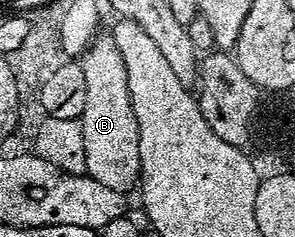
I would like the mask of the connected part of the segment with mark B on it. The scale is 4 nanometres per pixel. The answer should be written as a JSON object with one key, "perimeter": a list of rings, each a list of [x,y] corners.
{"perimeter":[[[105,30],[97,31],[96,35],[92,37],[91,44],[84,49],[82,53],[82,63],[84,66],[84,73],[86,74],[86,110],[82,110],[80,115],[80,133],[82,134],[82,146],[84,147],[84,171],[87,175],[92,176],[98,182],[102,182],[102,186],[110,186],[110,190],[118,190],[121,193],[127,193],[127,188],[132,188],[136,184],[136,179],[141,179],[142,176],[142,120],[138,115],[138,108],[132,105],[132,84],[128,81],[130,70],[126,66],[126,62],[122,62],[122,50],[118,50],[116,45],[115,35],[111,31]]]}

